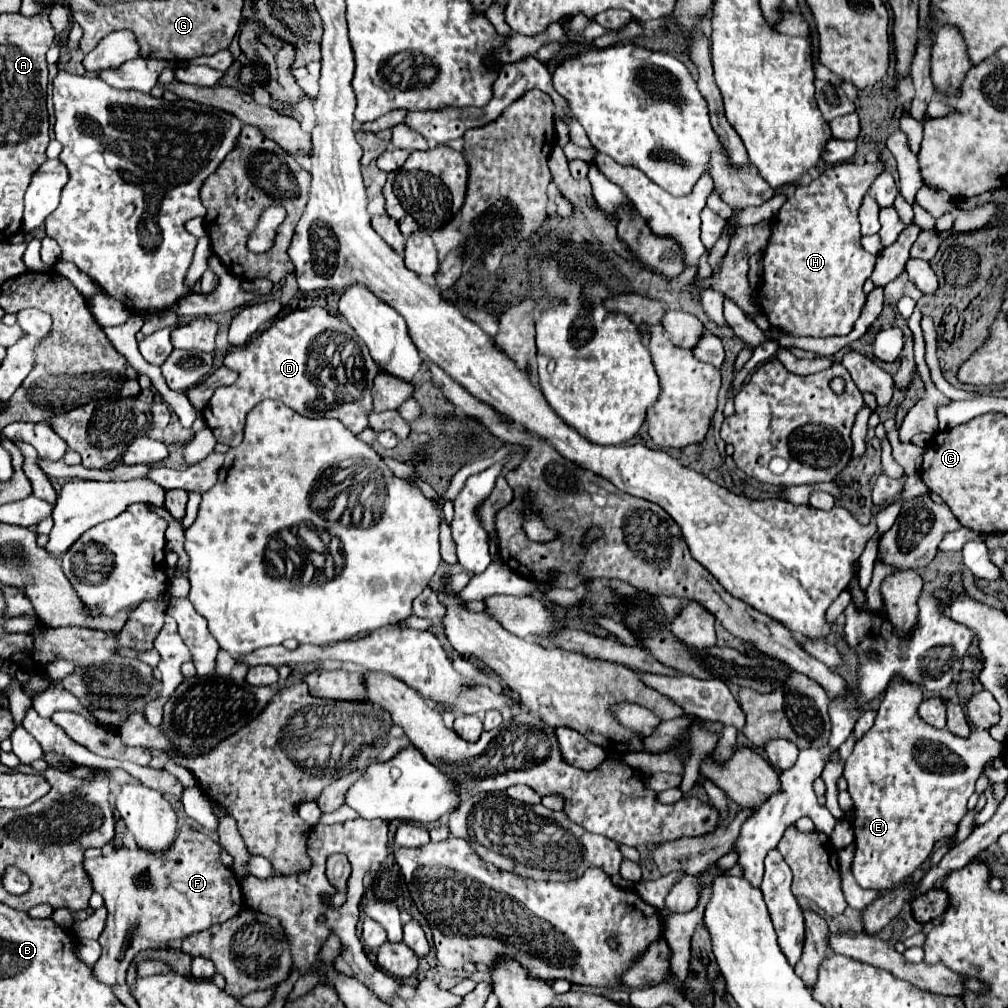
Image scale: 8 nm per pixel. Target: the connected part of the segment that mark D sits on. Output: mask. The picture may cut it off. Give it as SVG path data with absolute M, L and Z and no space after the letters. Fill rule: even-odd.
M324 307L296 309L262 335L252 339L246 347L234 349L234 355L224 357L224 367L230 367L238 373L236 383L230 387L218 387L202 411L206 425L214 433L218 443L236 447L242 443L242 431L246 415L264 399L276 399L306 417L334 417L342 421L354 435L362 433L368 427L368 413L372 411L372 379L376 377L376 365L364 345L364 341L350 329L350 325L332 315ZM338 351L348 351L350 359L342 361L346 375L322 377L324 367L332 365L332 357Z

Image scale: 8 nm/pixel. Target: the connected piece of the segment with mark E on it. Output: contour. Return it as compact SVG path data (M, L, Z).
M892 681L876 715L872 729L858 741L844 767L848 793L854 799L854 835L856 855L852 873L864 889L894 889L908 879L932 853L934 843L956 833L958 821L966 815L968 797L974 793L974 783L984 765L1002 755L1002 743L990 737L988 731L974 729L968 739L952 735L948 729L936 729L918 717L922 689L910 683Z

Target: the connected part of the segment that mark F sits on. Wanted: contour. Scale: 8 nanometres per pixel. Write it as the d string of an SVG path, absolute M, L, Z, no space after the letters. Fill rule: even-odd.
M182 825L174 845L170 845L166 853L150 853L138 847L118 847L84 863L84 869L90 873L94 893L104 897L104 905L108 909L108 921L98 939L102 945L102 957L92 967L98 981L104 981L112 987L126 983L126 969L140 949L168 949L172 941L184 939L216 923L224 923L244 909L240 883L236 875L222 865L220 853L222 847L206 833L190 825Z

